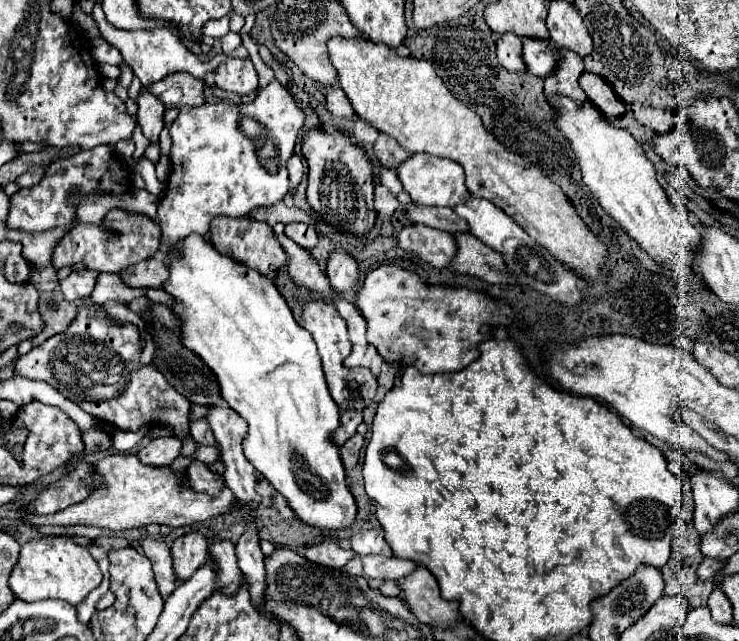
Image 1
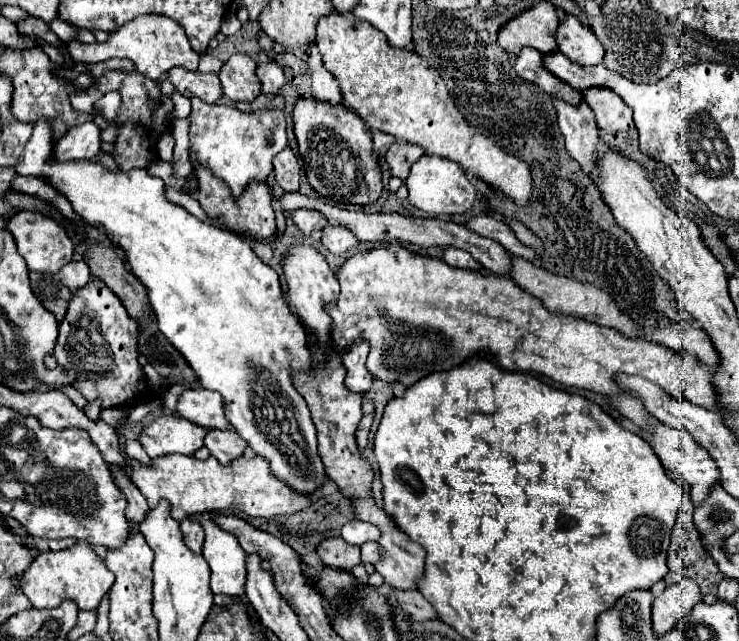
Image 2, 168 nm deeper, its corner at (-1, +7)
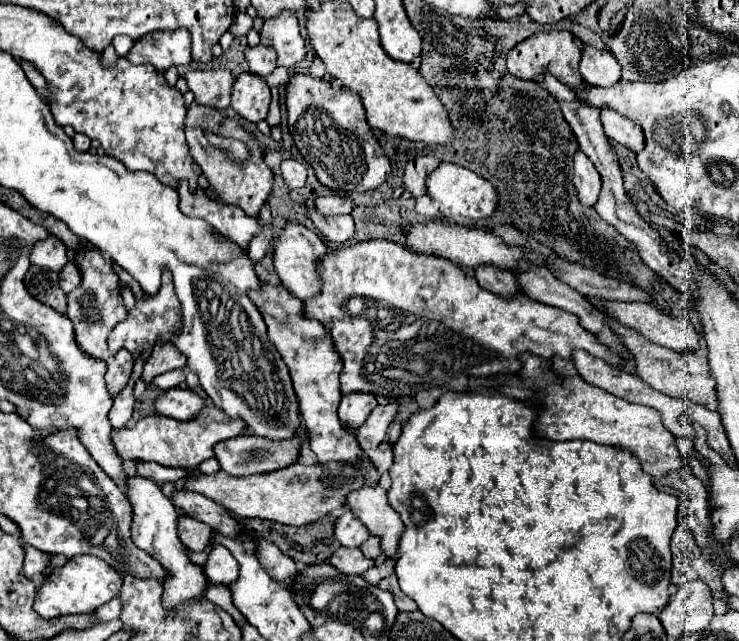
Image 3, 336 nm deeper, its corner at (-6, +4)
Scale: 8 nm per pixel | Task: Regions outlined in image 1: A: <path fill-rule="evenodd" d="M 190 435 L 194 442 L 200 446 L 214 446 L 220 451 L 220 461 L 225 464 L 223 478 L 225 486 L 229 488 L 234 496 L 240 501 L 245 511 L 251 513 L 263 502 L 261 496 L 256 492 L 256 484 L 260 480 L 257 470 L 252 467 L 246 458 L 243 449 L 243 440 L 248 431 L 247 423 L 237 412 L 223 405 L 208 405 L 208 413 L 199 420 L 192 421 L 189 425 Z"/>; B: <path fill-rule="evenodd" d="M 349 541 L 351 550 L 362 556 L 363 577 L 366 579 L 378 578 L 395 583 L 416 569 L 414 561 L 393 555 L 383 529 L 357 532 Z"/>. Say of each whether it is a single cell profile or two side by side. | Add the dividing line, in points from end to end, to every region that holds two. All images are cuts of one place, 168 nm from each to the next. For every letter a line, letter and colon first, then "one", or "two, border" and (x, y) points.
A: two, border (204, 417), (219, 445), (220, 451)
B: two, border (392, 555), (366, 554), (362, 557)

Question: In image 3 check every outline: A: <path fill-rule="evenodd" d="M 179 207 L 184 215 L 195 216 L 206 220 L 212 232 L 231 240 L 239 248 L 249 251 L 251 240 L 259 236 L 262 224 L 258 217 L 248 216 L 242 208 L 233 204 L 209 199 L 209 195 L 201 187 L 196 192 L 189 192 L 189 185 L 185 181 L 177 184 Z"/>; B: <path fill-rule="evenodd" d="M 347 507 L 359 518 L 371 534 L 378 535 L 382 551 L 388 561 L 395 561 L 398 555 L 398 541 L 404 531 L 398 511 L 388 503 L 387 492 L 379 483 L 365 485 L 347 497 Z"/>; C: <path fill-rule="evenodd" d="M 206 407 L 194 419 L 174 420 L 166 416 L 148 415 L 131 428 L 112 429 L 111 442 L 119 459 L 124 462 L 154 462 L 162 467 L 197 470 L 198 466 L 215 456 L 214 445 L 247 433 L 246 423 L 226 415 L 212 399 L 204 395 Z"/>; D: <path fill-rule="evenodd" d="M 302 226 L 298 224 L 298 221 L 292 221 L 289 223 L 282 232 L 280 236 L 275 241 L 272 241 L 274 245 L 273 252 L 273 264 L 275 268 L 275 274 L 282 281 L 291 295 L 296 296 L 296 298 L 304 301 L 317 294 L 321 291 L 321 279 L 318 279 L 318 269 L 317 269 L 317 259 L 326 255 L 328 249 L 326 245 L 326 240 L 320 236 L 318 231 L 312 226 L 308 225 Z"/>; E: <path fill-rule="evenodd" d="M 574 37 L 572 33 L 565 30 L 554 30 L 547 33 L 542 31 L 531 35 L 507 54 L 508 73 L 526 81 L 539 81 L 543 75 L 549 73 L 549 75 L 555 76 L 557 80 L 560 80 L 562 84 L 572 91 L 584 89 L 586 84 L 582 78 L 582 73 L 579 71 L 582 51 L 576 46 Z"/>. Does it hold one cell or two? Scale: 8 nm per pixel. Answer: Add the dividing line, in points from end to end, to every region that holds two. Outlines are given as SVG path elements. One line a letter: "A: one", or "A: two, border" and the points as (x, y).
A: one
B: one
C: one
D: one
E: one

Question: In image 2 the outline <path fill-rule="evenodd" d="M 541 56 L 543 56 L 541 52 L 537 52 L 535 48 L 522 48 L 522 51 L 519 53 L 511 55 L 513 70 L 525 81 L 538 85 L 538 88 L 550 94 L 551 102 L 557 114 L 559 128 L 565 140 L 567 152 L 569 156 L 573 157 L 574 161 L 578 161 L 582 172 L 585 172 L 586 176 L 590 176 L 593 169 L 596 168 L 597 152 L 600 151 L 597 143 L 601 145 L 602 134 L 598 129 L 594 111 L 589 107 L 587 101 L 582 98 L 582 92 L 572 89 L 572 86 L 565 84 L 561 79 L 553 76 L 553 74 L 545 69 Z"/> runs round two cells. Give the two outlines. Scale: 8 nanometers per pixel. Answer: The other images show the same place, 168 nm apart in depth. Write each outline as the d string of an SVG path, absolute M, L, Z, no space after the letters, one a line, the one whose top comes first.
M522 48L522 51L511 55L511 64L514 72L519 74L525 81L538 85L547 94L554 94L566 104L580 104L582 92L572 89L572 86L565 84L561 79L553 76L545 69L541 52L535 48Z
M550 94L557 114L557 121L569 156L578 161L582 172L590 176L596 168L597 152L601 145L601 131L598 129L594 111L581 98L580 104L570 105L560 97Z

